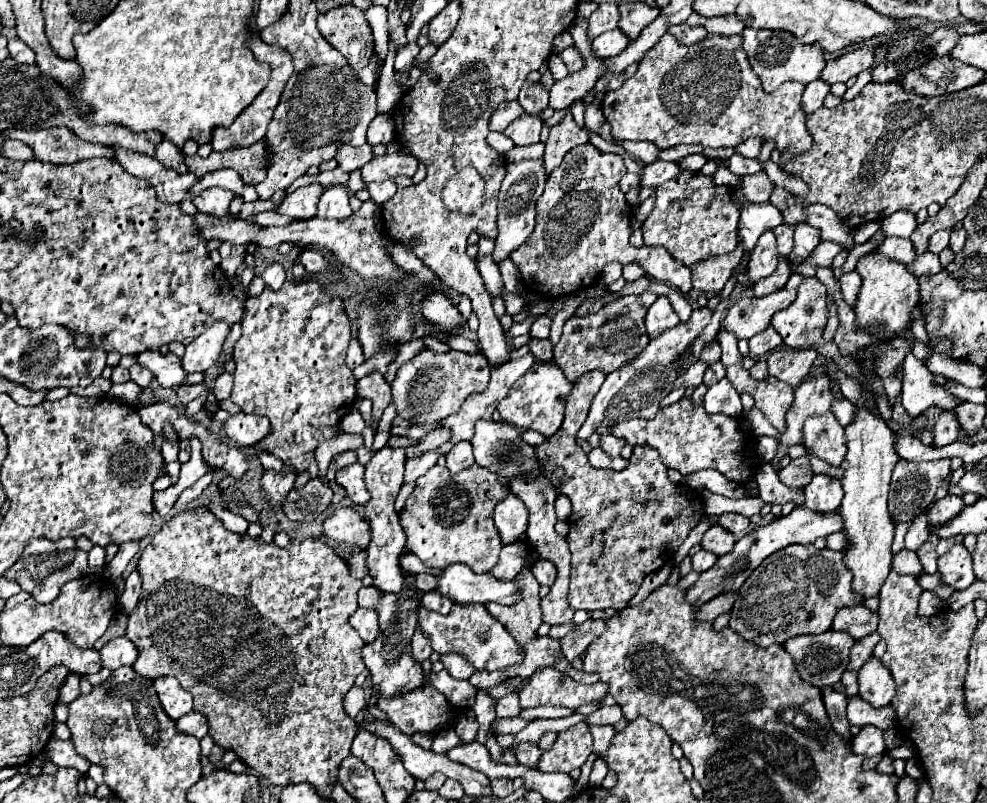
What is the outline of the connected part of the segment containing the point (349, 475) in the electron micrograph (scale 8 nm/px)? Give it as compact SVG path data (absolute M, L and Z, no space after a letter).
M360 463L338 469L336 471L336 483L346 489L346 495L356 505L364 505L370 499L370 493L364 485L364 465L360 465Z

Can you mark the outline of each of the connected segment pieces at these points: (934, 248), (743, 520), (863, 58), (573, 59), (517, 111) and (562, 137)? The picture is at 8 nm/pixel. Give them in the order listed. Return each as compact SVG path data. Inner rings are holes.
M952 229L948 231L938 231L938 233L934 233L932 237L930 237L930 245L928 245L928 251L930 253L940 253L944 247L948 247L948 241L950 241L950 233L952 233Z
M724 513L724 515L720 515L720 525L724 529L728 529L730 533L738 535L738 533L746 531L746 527L750 525L750 519L744 515L736 515L736 513Z
M864 45L864 47L850 49L846 55L838 57L838 59L830 59L826 63L820 79L828 81L830 85L836 81L846 83L850 77L856 77L862 71L872 67L872 63L876 59L876 49L878 49L878 45Z
M568 47L567 50L561 53L562 59L568 67L568 71L570 73L574 73L574 71L580 71L582 67L584 67L584 59L582 59L581 55L576 51L574 47Z
M506 101L506 103L498 105L494 115L490 117L490 129L492 131L504 131L522 113L524 113L524 109L520 107L518 101Z
M566 113L558 125L550 127L550 137L546 143L546 153L544 153L546 171L548 173L554 171L572 147L588 143L588 141L590 141L590 133L574 121L572 113Z

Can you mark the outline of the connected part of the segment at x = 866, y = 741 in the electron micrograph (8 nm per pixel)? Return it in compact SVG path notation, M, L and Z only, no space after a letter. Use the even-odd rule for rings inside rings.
M866 725L862 727L862 731L852 737L852 751L856 755L876 755L876 753L884 753L886 751L886 743L884 743L884 731L874 727L874 725Z

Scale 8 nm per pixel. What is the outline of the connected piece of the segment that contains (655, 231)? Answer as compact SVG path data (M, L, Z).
M680 169L678 177L656 187L656 207L642 225L644 245L662 245L664 249L668 249L668 253L676 261L684 263L686 267L692 267L692 265L708 259L708 257L724 255L724 253L730 253L736 249L736 245L738 245L738 235L736 235L738 213L740 211L730 201L730 189L726 185L716 185L714 177L700 175L700 171Z

